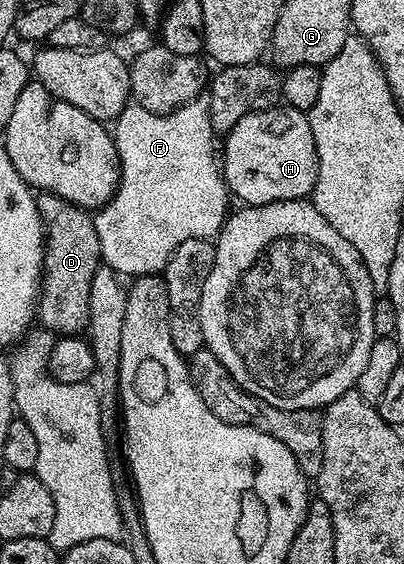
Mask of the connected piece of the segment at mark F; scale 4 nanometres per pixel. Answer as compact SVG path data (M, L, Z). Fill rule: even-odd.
M201 94L183 104L178 110L154 114L129 103L114 121L114 139L120 159L120 185L108 203L95 213L100 259L109 268L136 268L136 276L155 276L163 273L169 258L190 238L212 240L220 235L220 227L230 215L230 193L224 182L218 144L214 139L208 97Z

